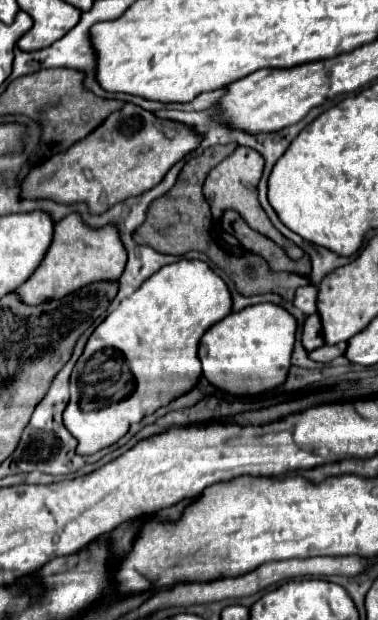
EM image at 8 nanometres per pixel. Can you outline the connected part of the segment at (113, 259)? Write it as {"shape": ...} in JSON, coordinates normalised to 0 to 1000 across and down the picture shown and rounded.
{"shape":[[[188,344],[146,363],[140,392],[119,411],[119,421],[87,440],[87,447],[77,447],[45,466],[45,473],[56,485],[77,492],[103,492],[130,482],[161,482],[193,466],[209,466],[246,453],[320,447],[331,434],[331,421],[336,421],[331,395],[315,382],[315,369],[304,360],[288,360],[278,366],[235,366],[225,363],[209,344]]]}

